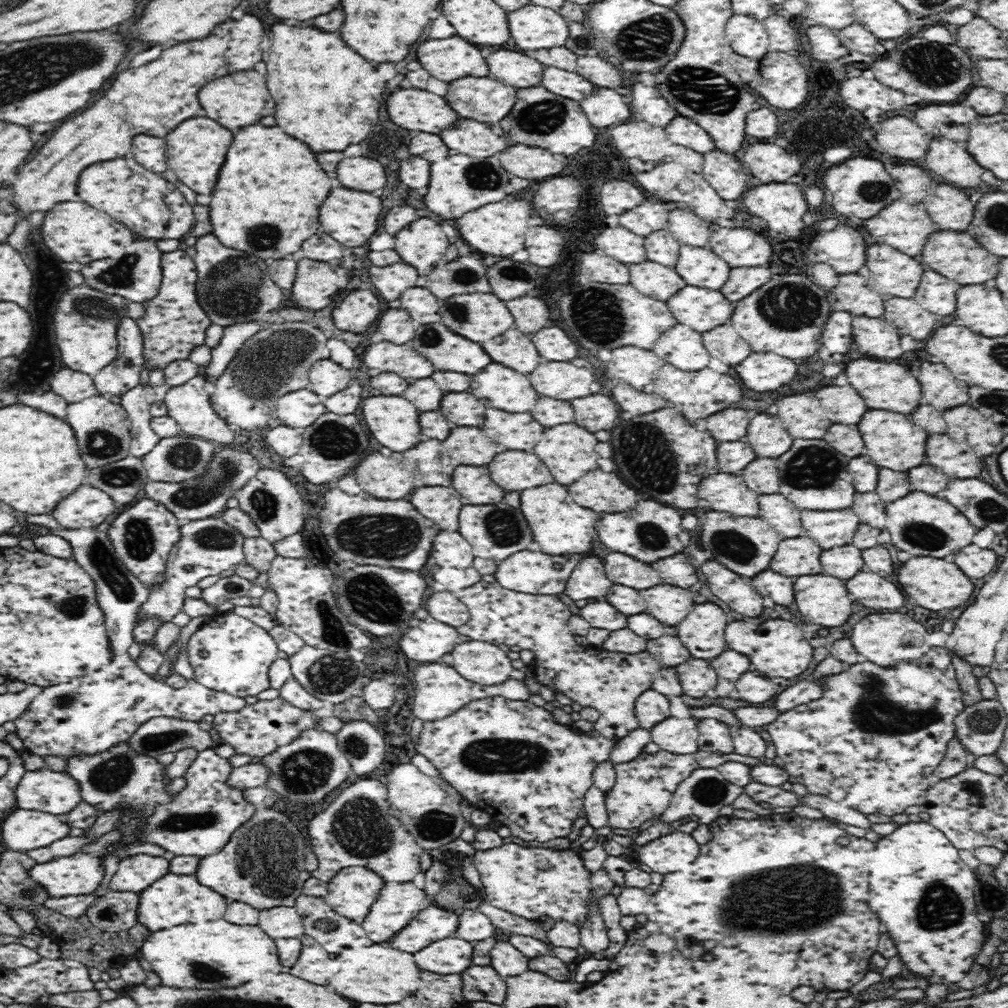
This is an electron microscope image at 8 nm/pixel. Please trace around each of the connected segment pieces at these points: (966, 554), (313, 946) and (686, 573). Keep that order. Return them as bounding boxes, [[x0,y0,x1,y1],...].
[[952,543,998,578],[289,933,332,984],[650,554,698,588]]

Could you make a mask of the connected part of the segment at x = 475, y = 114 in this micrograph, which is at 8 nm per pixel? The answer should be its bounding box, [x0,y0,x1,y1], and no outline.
[446,76,516,124]

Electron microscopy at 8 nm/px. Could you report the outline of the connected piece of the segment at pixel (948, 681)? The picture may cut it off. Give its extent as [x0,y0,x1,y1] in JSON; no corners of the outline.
[766,644,966,817]

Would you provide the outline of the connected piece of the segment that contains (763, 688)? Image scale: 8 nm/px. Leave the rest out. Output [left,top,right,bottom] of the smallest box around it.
[735,669,780,704]

